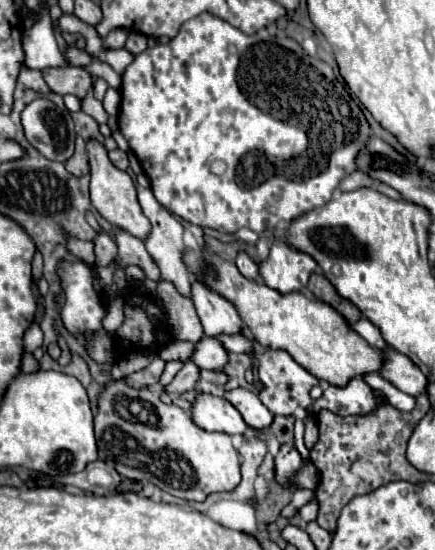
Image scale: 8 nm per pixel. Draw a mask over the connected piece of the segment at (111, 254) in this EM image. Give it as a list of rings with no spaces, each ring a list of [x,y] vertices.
[[[99,234],[95,240],[95,264],[97,266],[109,266],[117,258],[117,244],[107,236]]]

